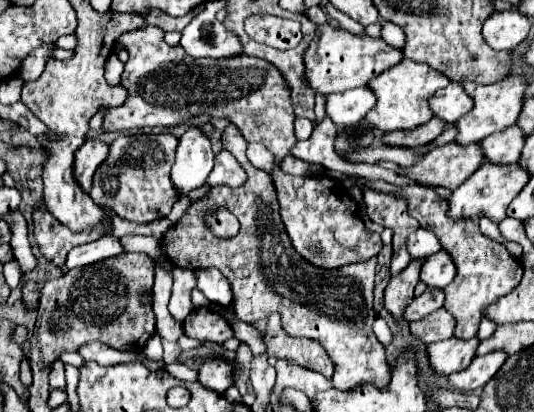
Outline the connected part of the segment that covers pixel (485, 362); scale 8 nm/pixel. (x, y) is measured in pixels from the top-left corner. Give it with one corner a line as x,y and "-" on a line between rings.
489,352
487,356
475,356
473,362
463,372
453,372
449,376
449,382
461,392
471,392
475,388
485,386
503,366
505,360
507,352

